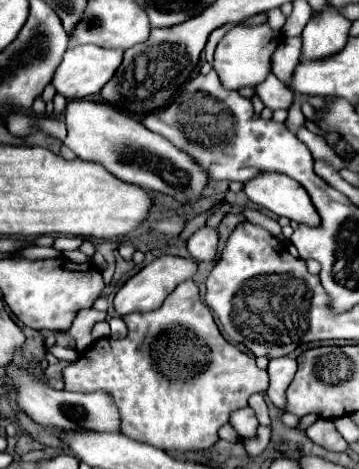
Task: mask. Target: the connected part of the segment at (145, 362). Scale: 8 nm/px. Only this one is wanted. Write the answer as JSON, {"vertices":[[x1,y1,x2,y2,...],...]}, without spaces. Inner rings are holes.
{"vertices":[[194,281,180,283,166,297,160,309,124,315,124,323,128,327,128,335,124,339,104,337,94,341,78,361,64,367,62,375,66,391,110,393,120,411,120,433,136,441,164,451,208,451,218,441,218,429,228,423,230,413,246,407,250,395,264,393,268,389,268,371,258,369,254,357,242,353,222,337,212,311,202,303]]}

